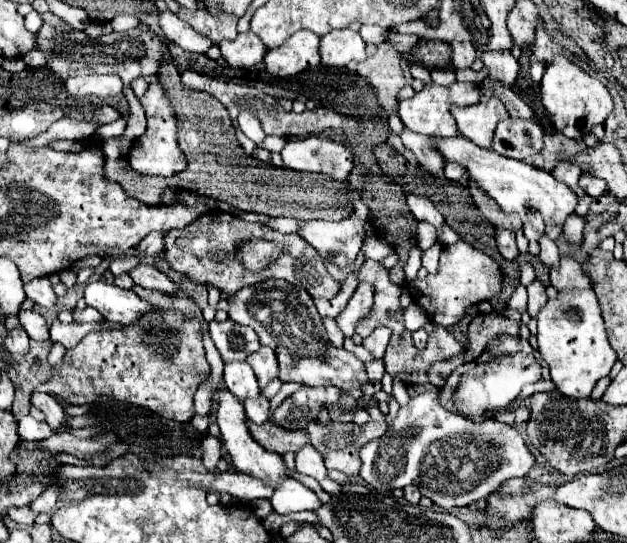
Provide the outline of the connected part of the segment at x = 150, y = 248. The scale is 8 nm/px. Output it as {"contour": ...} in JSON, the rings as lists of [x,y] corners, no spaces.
{"contour":[[[150,232],[136,248],[138,254],[158,254],[164,250],[164,234],[156,236],[156,232]]]}

